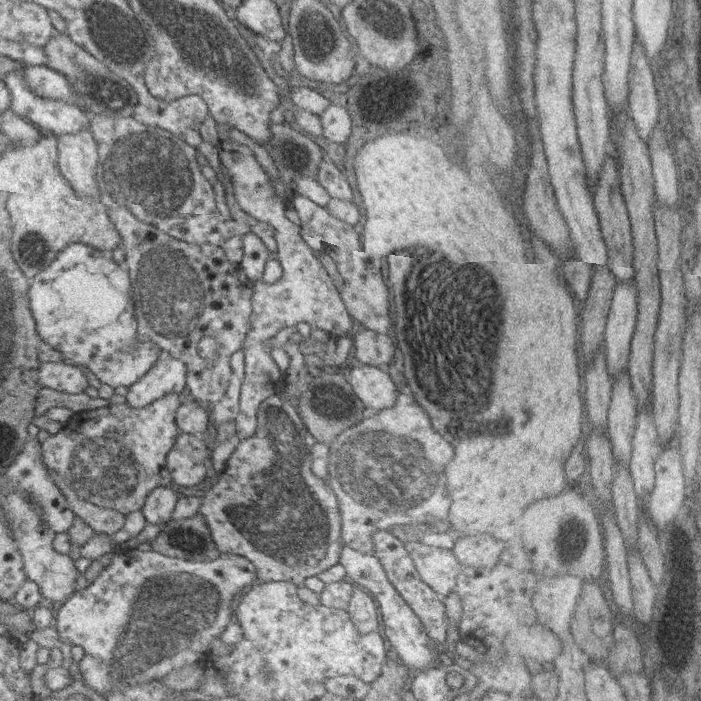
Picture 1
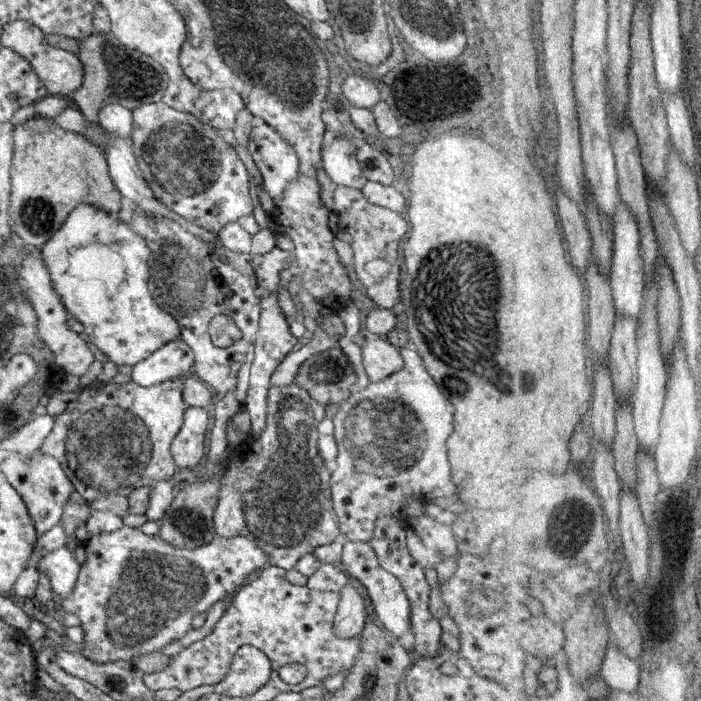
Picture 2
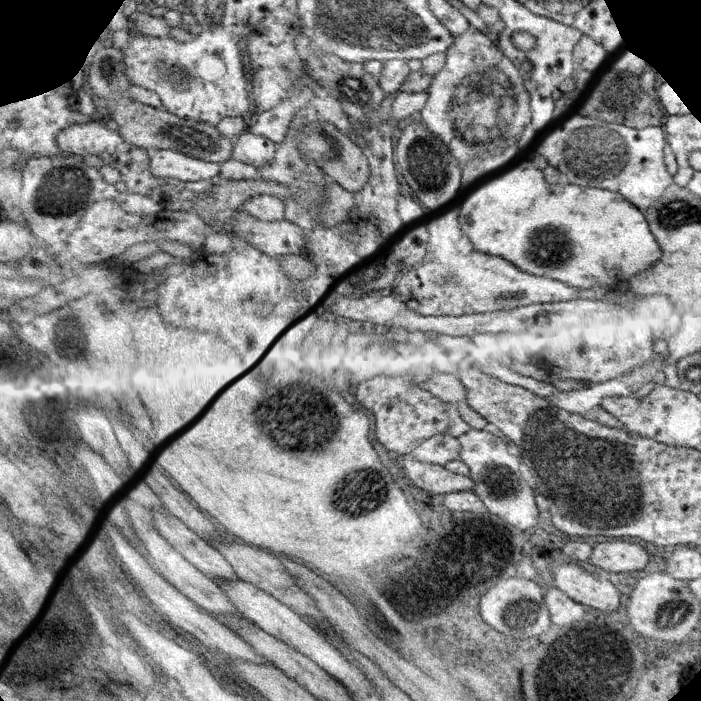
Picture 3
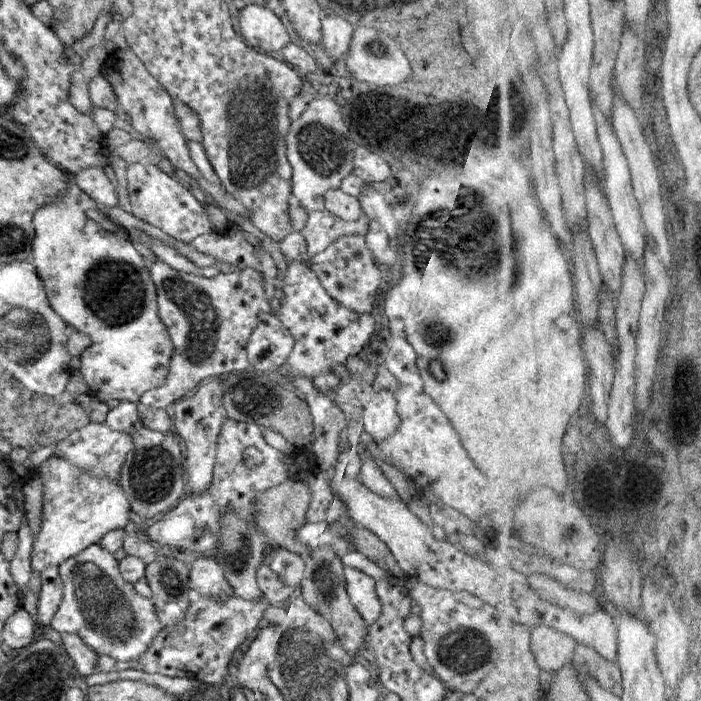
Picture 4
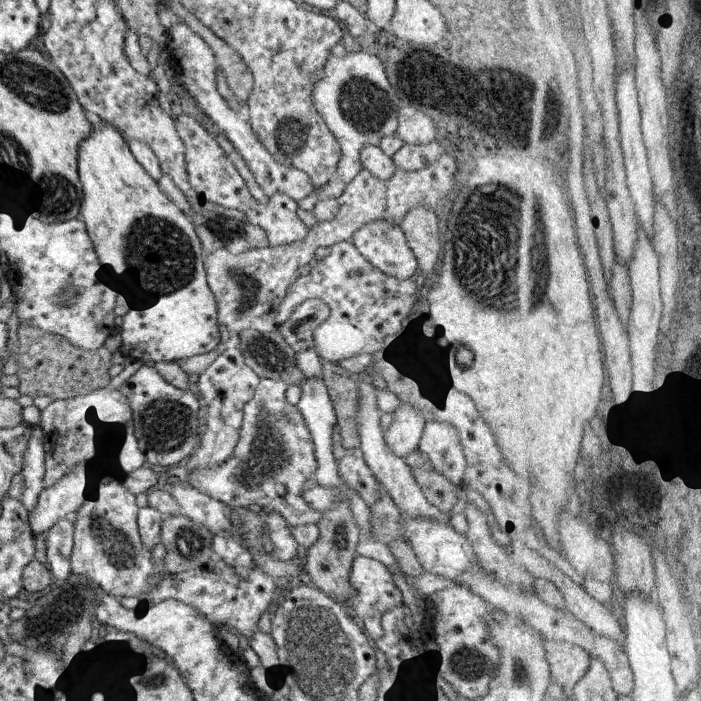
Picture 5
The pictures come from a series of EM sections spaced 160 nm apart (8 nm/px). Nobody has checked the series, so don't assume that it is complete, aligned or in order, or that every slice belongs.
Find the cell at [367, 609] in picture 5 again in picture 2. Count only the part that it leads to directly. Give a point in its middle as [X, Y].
[392, 605]

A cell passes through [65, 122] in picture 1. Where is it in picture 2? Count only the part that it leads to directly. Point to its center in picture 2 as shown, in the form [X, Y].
[117, 120]

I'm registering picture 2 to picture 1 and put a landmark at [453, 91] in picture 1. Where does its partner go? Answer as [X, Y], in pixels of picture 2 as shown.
[498, 86]

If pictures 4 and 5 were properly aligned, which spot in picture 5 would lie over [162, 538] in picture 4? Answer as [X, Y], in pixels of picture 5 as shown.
[183, 486]

